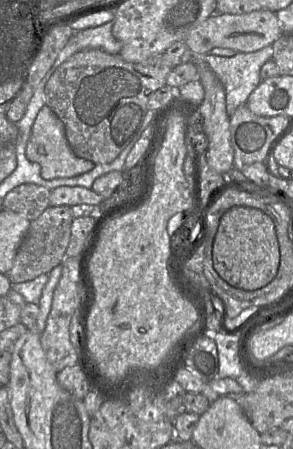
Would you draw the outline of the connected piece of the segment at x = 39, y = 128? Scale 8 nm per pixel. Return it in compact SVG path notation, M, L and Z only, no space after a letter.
M47 106L39 111L26 145L29 161L41 166L41 176L45 180L71 178L91 171L95 164L78 157L71 149L65 134L65 126L57 115Z

